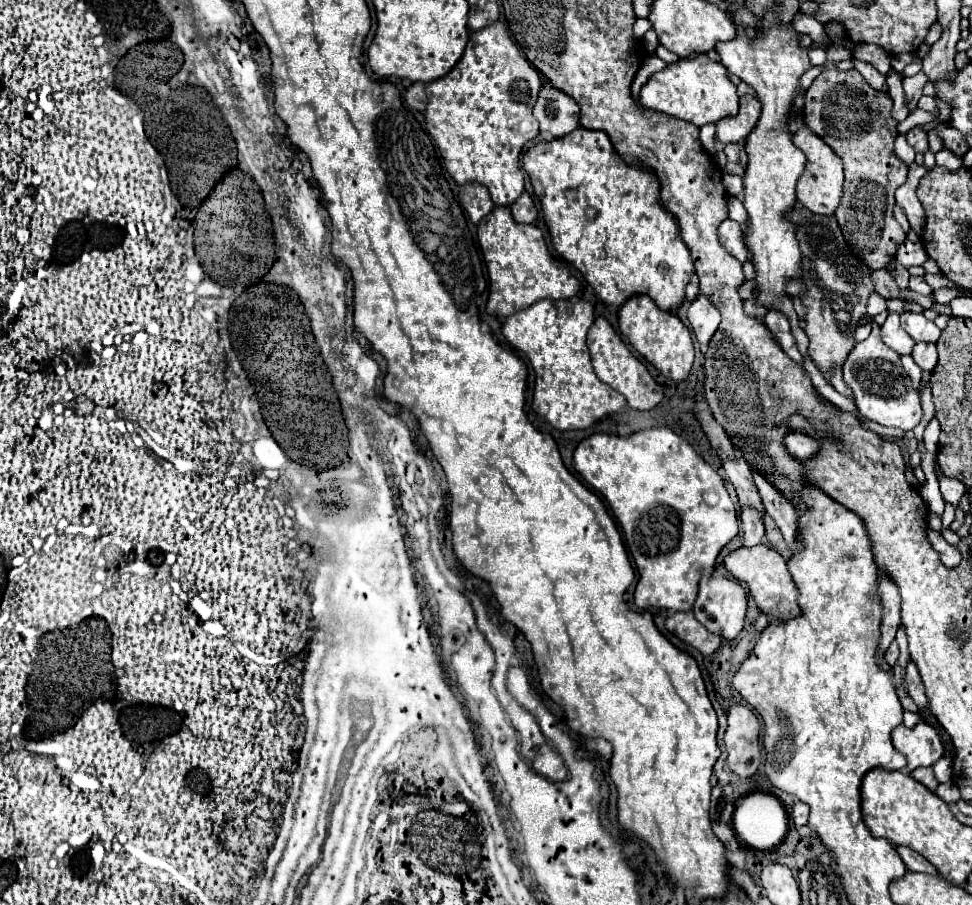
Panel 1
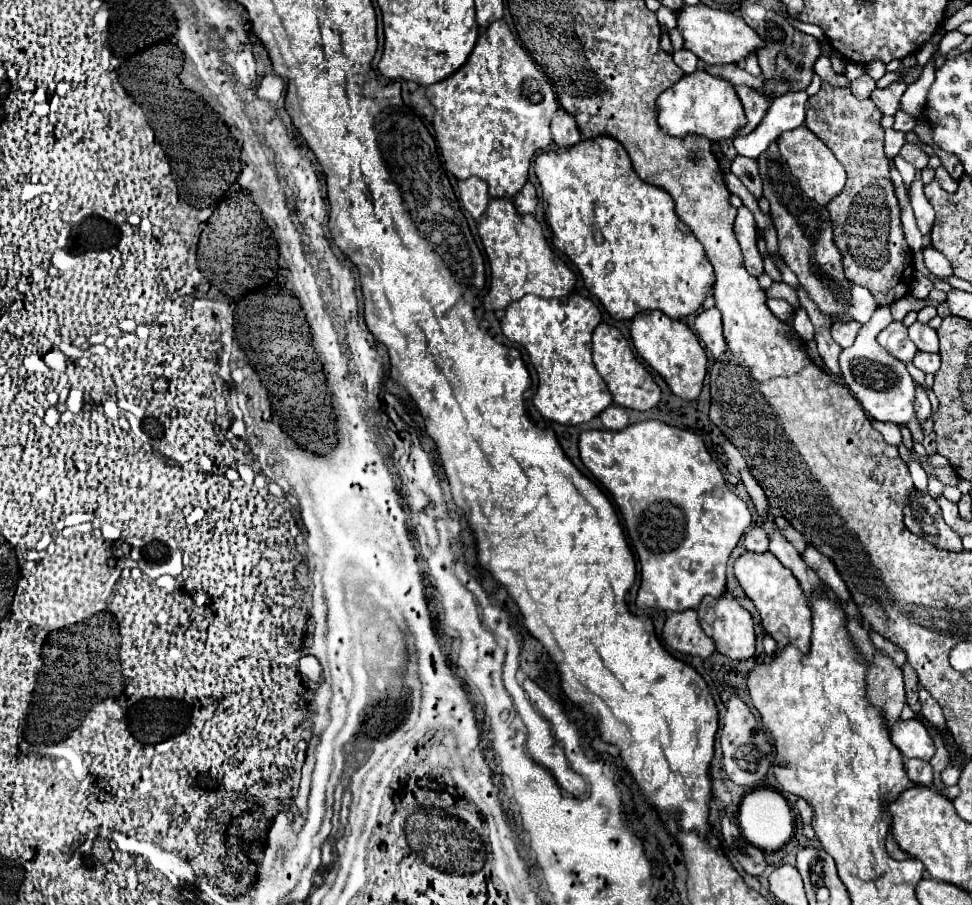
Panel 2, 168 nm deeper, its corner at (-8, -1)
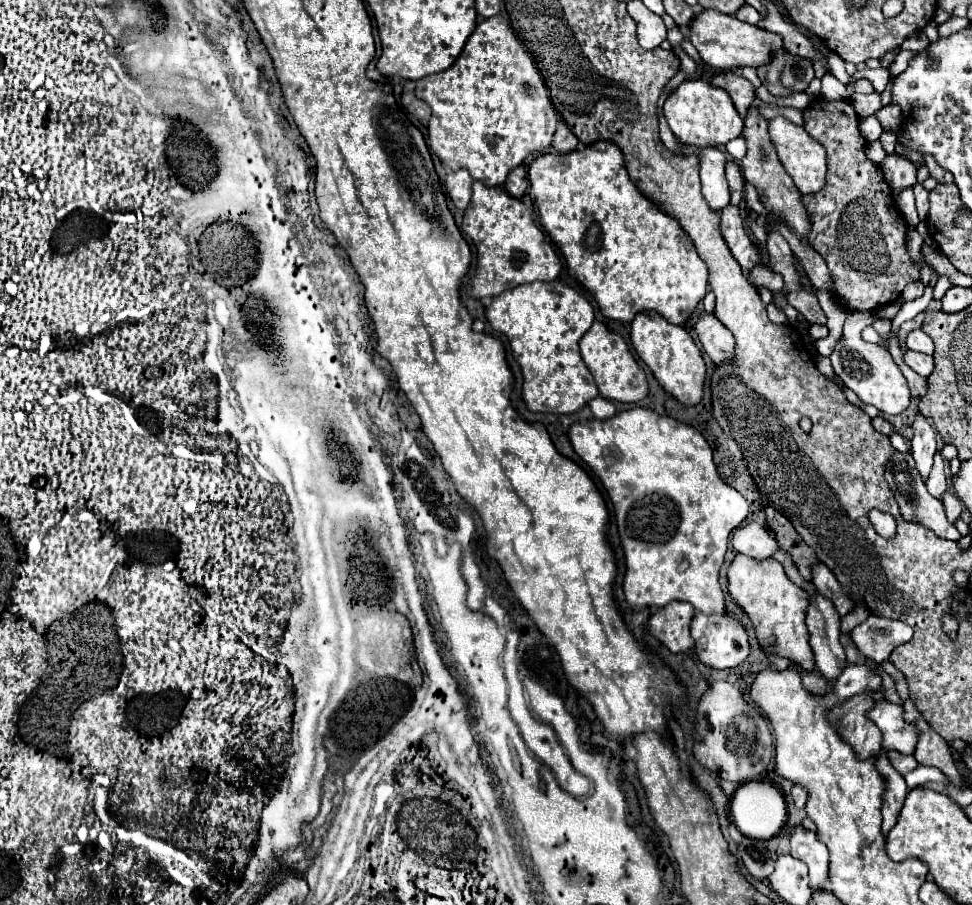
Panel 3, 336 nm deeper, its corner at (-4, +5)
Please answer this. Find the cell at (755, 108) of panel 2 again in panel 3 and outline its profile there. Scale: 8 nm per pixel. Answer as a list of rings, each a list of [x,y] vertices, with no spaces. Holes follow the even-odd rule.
[[[729,70],[729,72],[717,74],[717,76],[711,80],[711,84],[727,90],[729,96],[733,98],[733,104],[735,104],[737,112],[741,114],[741,118],[747,116],[747,110],[749,110],[749,106],[751,106],[753,100],[755,100],[755,88],[753,88],[753,84],[751,84],[747,78],[743,78],[741,74]]]

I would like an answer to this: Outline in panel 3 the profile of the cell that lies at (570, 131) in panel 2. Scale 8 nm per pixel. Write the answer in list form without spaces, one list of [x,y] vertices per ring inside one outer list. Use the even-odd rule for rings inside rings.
[[[559,120],[559,126],[557,126],[557,132],[555,132],[555,138],[553,138],[553,148],[561,154],[567,154],[571,150],[575,150],[579,146],[579,140],[577,136],[567,128],[567,124],[563,120]]]

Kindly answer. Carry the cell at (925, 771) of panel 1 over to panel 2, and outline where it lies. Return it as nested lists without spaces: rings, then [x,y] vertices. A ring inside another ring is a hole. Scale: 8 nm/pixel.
[[[907,758],[905,760],[905,772],[913,784],[919,784],[919,786],[931,786],[933,784],[933,770],[931,770],[931,764],[925,760],[917,760],[917,758],[909,760]]]

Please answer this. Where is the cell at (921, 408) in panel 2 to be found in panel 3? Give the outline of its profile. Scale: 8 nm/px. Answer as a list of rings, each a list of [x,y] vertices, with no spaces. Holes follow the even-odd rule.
[[[917,414],[913,420],[913,438],[911,438],[911,456],[915,458],[917,470],[927,480],[933,466],[933,454],[937,452],[937,436],[929,420],[923,414]]]

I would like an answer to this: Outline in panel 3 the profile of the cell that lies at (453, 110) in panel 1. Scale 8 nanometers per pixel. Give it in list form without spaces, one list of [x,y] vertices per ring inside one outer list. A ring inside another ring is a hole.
[[[503,16],[481,20],[469,36],[459,58],[441,74],[417,80],[415,94],[431,106],[431,120],[427,126],[429,146],[439,156],[447,170],[467,168],[473,180],[485,186],[503,186],[509,172],[523,164],[535,150],[547,150],[557,128],[557,112],[549,98],[549,90],[535,66],[531,54],[523,48],[510,23]]]

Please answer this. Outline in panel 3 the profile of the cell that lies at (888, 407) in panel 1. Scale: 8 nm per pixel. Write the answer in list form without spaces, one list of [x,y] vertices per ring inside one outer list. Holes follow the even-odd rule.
[[[857,310],[847,312],[843,338],[837,342],[837,346],[829,358],[831,358],[833,370],[837,372],[837,376],[865,404],[875,406],[883,414],[901,414],[909,406],[909,400],[911,400],[905,376],[901,374],[897,364],[893,362],[889,350],[885,350],[883,346],[877,346],[877,344],[869,344],[861,338],[861,330],[871,326],[875,320],[877,320],[875,312],[857,312]]]

